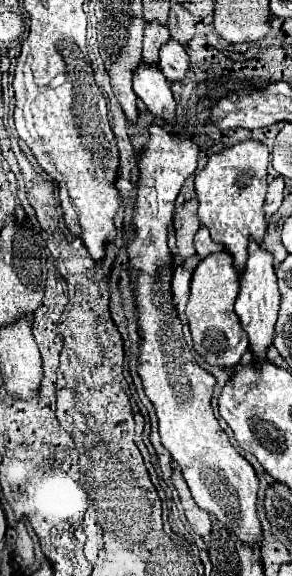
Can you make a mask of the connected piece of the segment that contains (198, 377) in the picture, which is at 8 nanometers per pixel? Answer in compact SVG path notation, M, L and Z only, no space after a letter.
M151 126L149 134L151 140L139 156L141 178L133 214L137 236L127 248L129 270L133 274L137 296L139 328L143 334L139 376L143 380L145 394L155 404L161 442L169 450L173 462L181 468L197 506L223 522L225 528L231 530L245 546L261 548L263 528L257 514L259 478L253 466L229 444L227 434L213 414L211 398L217 380L195 362L189 346L185 344L169 284L173 274L171 252L167 246L171 212L183 182L197 168L199 148L191 138L175 138L161 126Z

